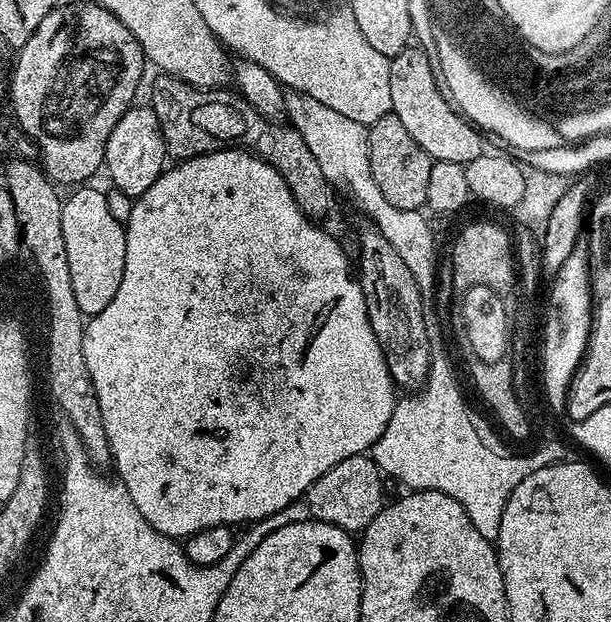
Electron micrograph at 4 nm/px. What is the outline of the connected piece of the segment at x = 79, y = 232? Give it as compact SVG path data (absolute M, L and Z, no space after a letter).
M77 187L70 197L64 198L61 207L61 222L63 223L63 243L67 247L67 267L71 267L71 291L75 291L75 303L79 303L79 311L86 318L91 318L111 299L115 299L115 291L119 291L119 283L123 283L123 267L127 259L127 243L125 242L125 225L107 207L107 199L102 190Z

